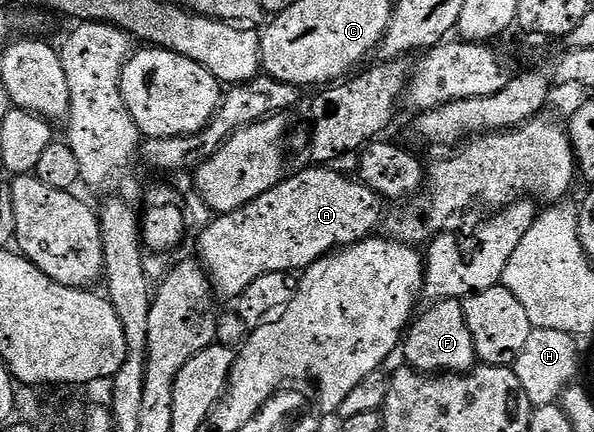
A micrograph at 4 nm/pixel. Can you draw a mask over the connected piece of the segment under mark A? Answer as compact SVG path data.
M309 165L306 171L301 171L298 175L290 174L282 179L279 185L263 193L263 197L234 211L218 214L214 223L206 225L205 232L197 243L198 249L201 250L199 259L218 296L226 295L229 301L236 300L237 296L247 289L247 285L251 285L255 277L263 277L263 273L304 272L316 259L322 259L334 249L350 247L360 239L370 238L376 232L373 231L376 227L378 230L383 219L381 196L376 195L366 183L356 178L348 179L347 176L333 170L337 169L330 169L325 165Z

